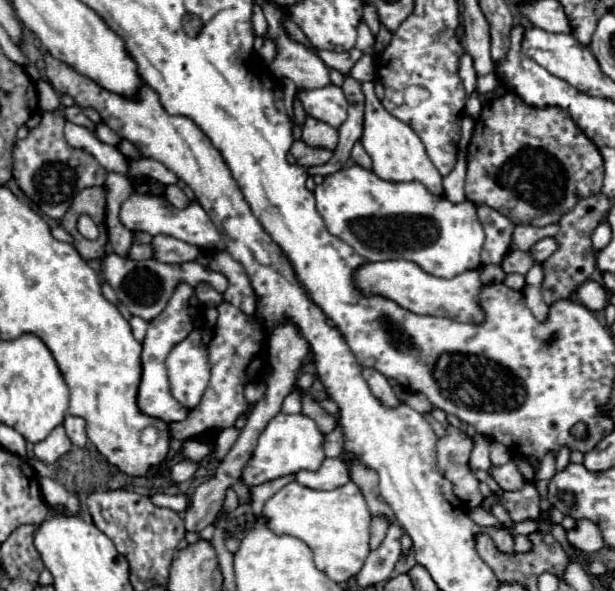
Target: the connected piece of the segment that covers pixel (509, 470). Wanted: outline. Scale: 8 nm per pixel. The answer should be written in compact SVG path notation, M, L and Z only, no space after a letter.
M513 461L505 463L505 465L499 465L499 467L493 467L491 469L491 475L493 479L503 487L503 489L509 489L509 491L515 491L515 489L521 489L525 485L525 479L523 475L519 473L517 465Z

